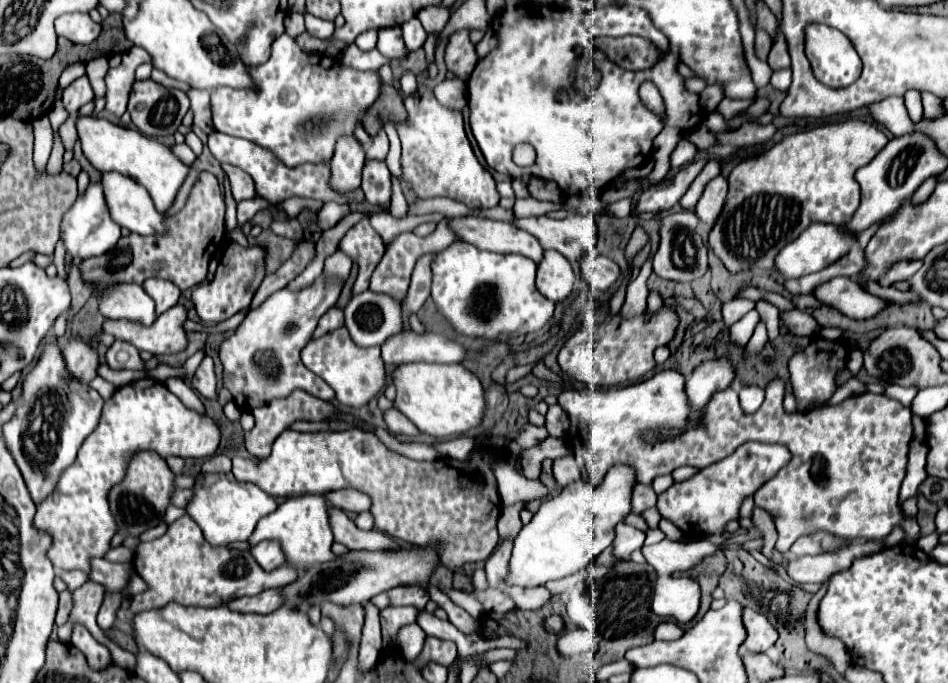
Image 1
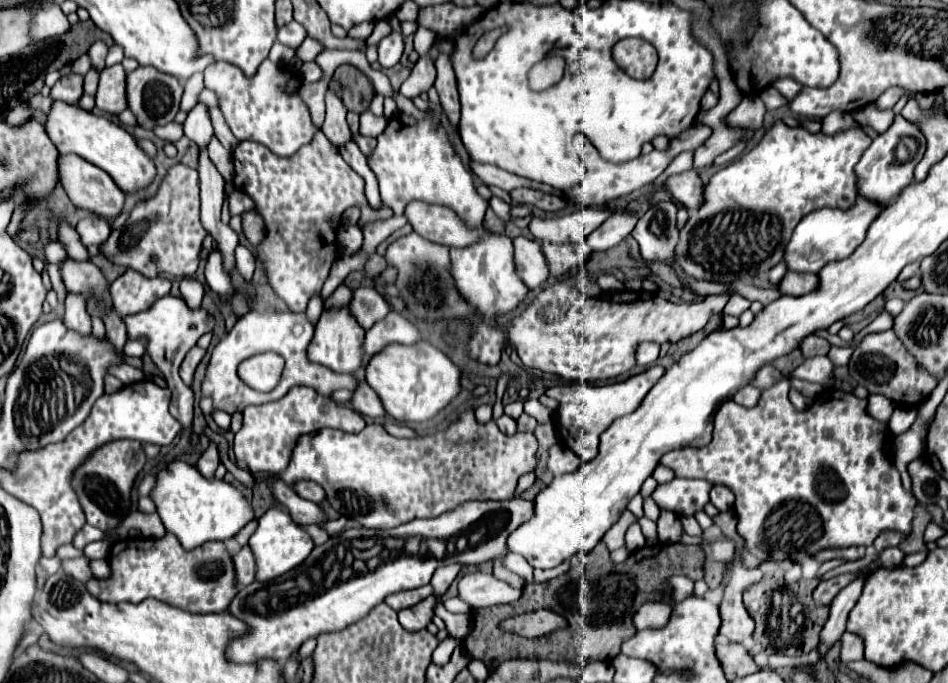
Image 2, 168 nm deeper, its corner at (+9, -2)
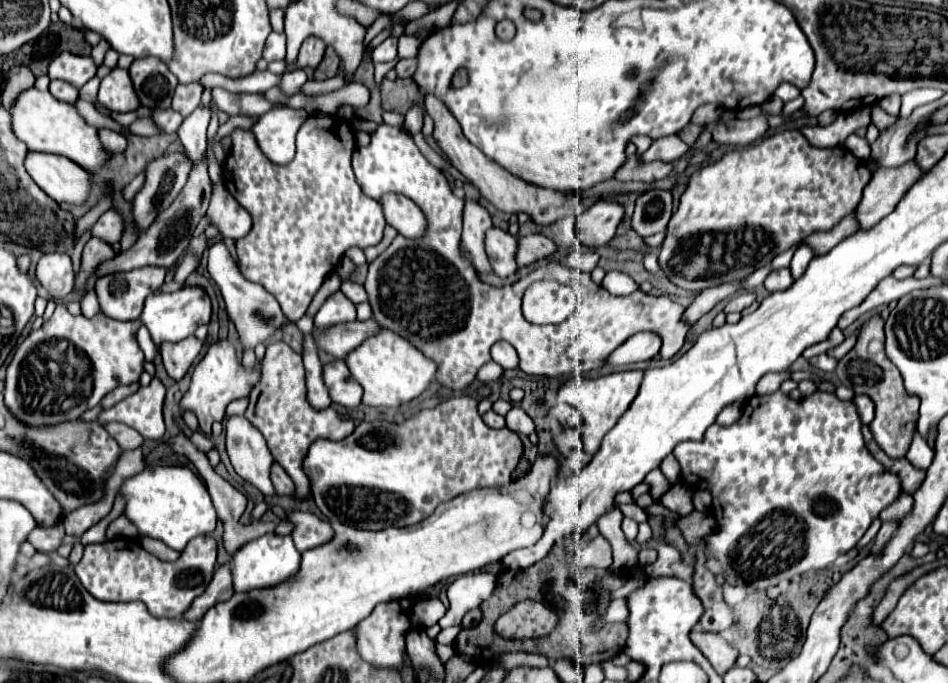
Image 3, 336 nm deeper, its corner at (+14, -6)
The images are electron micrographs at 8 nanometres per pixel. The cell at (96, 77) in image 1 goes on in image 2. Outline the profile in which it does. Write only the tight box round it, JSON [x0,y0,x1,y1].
[89,41,107,69]

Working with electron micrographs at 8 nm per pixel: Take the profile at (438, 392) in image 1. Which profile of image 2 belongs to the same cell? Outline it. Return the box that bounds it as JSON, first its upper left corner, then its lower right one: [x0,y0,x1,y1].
[365,341,459,421]

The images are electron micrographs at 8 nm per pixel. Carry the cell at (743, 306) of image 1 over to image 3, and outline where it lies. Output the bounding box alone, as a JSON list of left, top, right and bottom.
[724,293,756,313]

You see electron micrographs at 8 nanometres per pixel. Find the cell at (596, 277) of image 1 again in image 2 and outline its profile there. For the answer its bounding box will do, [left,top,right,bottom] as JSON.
[541,243,591,279]

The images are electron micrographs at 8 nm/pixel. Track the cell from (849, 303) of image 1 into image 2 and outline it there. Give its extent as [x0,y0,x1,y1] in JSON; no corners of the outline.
[777,271,817,295]

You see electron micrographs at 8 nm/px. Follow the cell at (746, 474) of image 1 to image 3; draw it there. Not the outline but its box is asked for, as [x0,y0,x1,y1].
[660,483,694,515]

